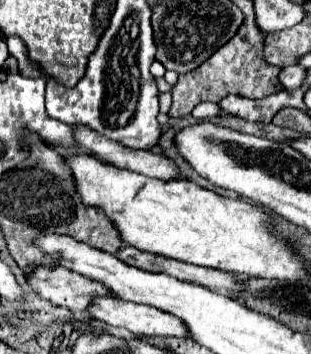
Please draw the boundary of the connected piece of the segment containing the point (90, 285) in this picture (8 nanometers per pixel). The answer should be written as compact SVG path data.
M40 267L36 269L34 275L28 277L28 281L32 289L42 297L46 297L48 301L64 309L70 309L77 322L75 325L77 330L84 330L85 327L80 324L81 322L89 323L94 320L84 309L88 309L88 305L92 305L96 297L104 295L114 297L114 293L110 293L110 289L104 289L100 281L90 281L88 277L68 271L64 267L54 267L54 269Z

